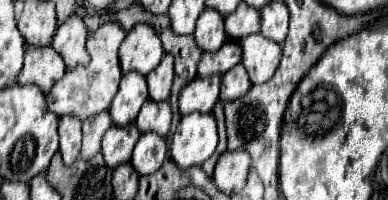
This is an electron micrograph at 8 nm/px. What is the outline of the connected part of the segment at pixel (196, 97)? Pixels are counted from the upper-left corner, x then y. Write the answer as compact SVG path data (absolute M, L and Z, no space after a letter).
M209 76L209 78L195 78L189 82L179 96L179 112L183 116L191 112L211 112L215 102L219 100L219 88L221 88L221 76Z

